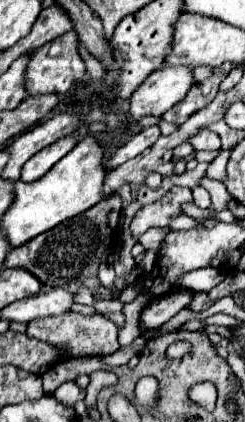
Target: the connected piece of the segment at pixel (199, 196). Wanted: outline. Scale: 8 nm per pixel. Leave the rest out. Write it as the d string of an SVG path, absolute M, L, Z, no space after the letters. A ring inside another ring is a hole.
M197 186L192 189L193 201L196 206L201 209L207 209L211 205L210 194L202 186Z

